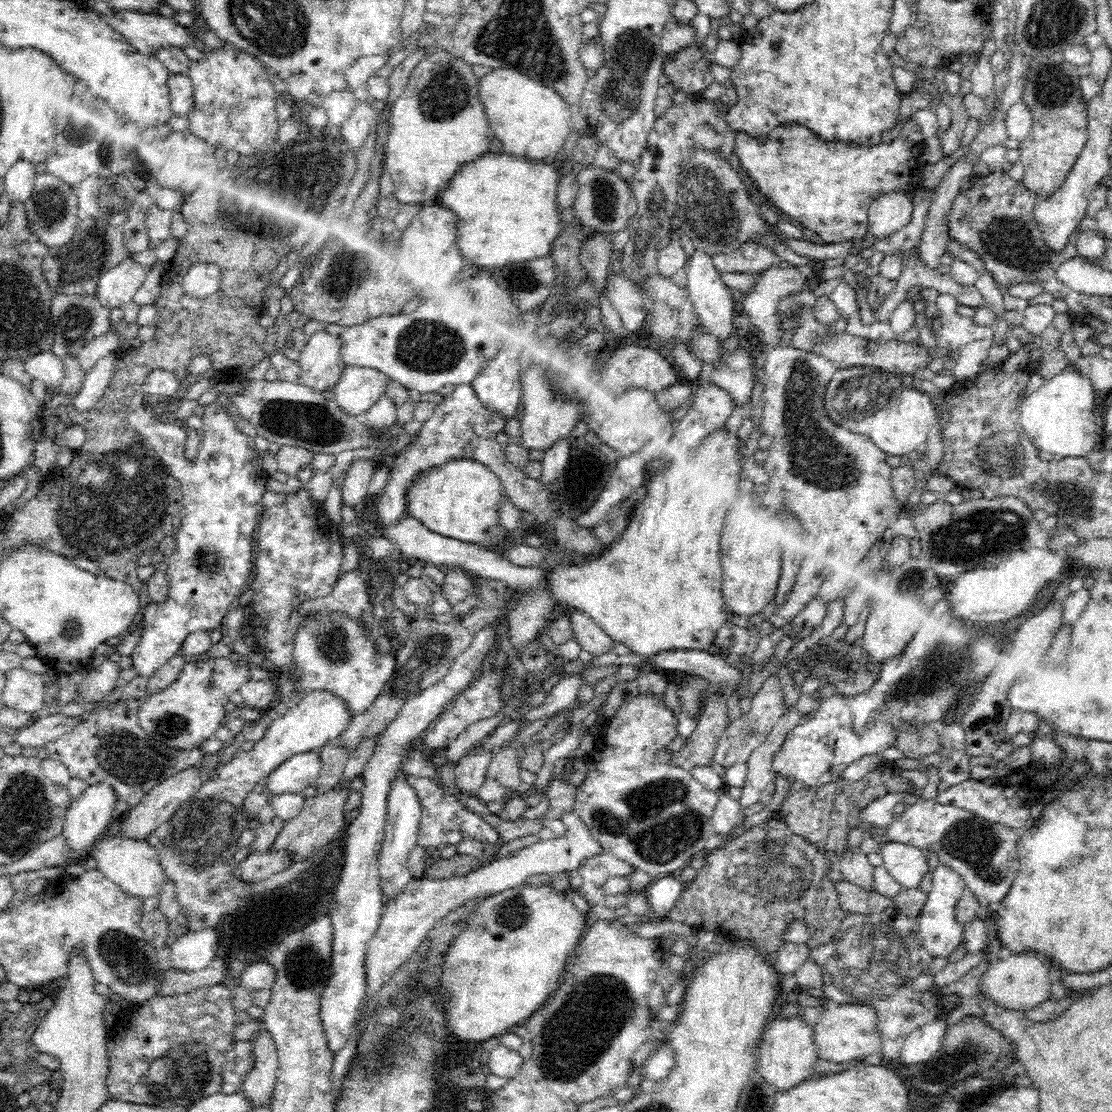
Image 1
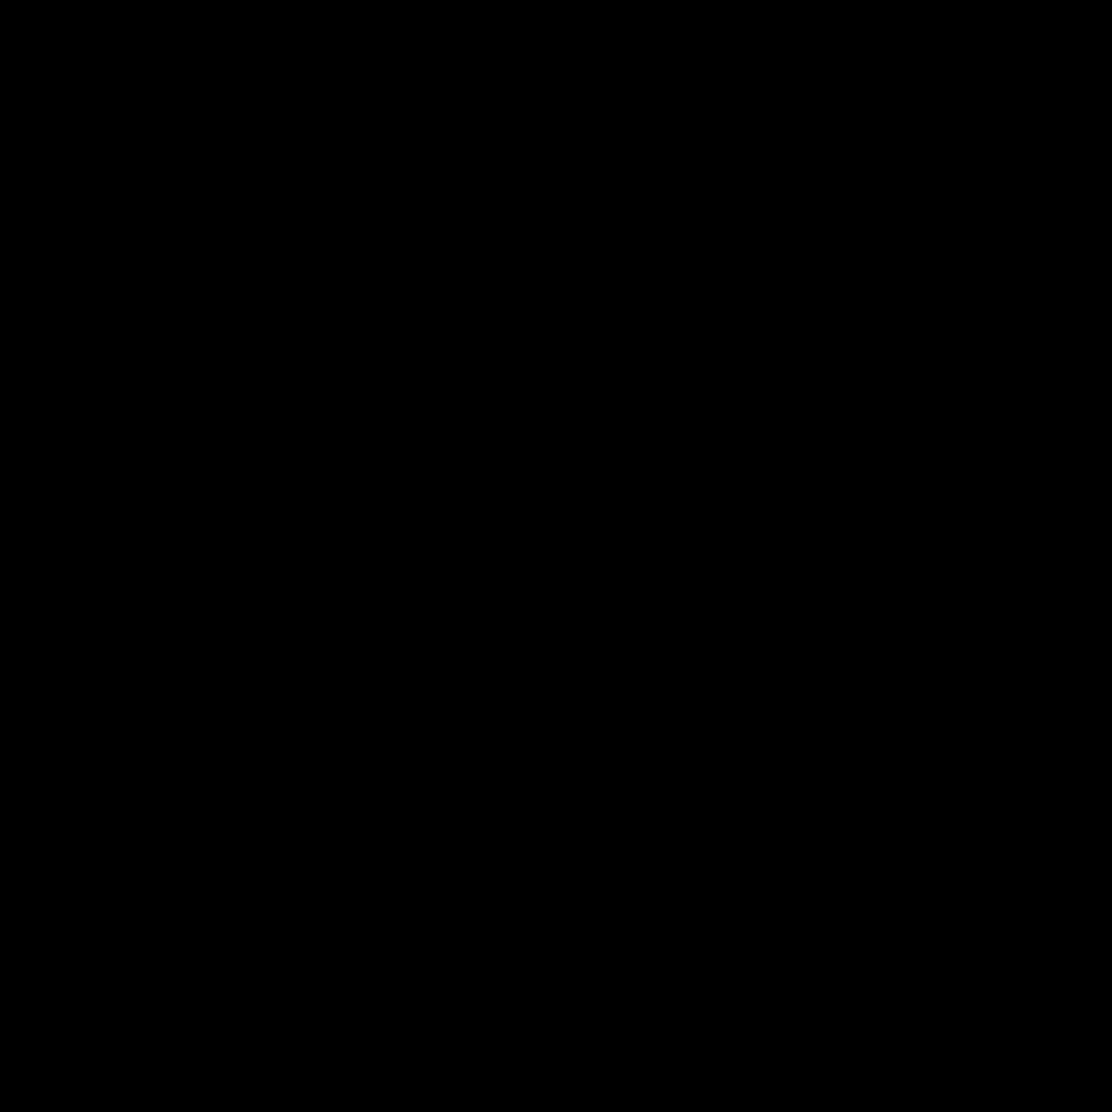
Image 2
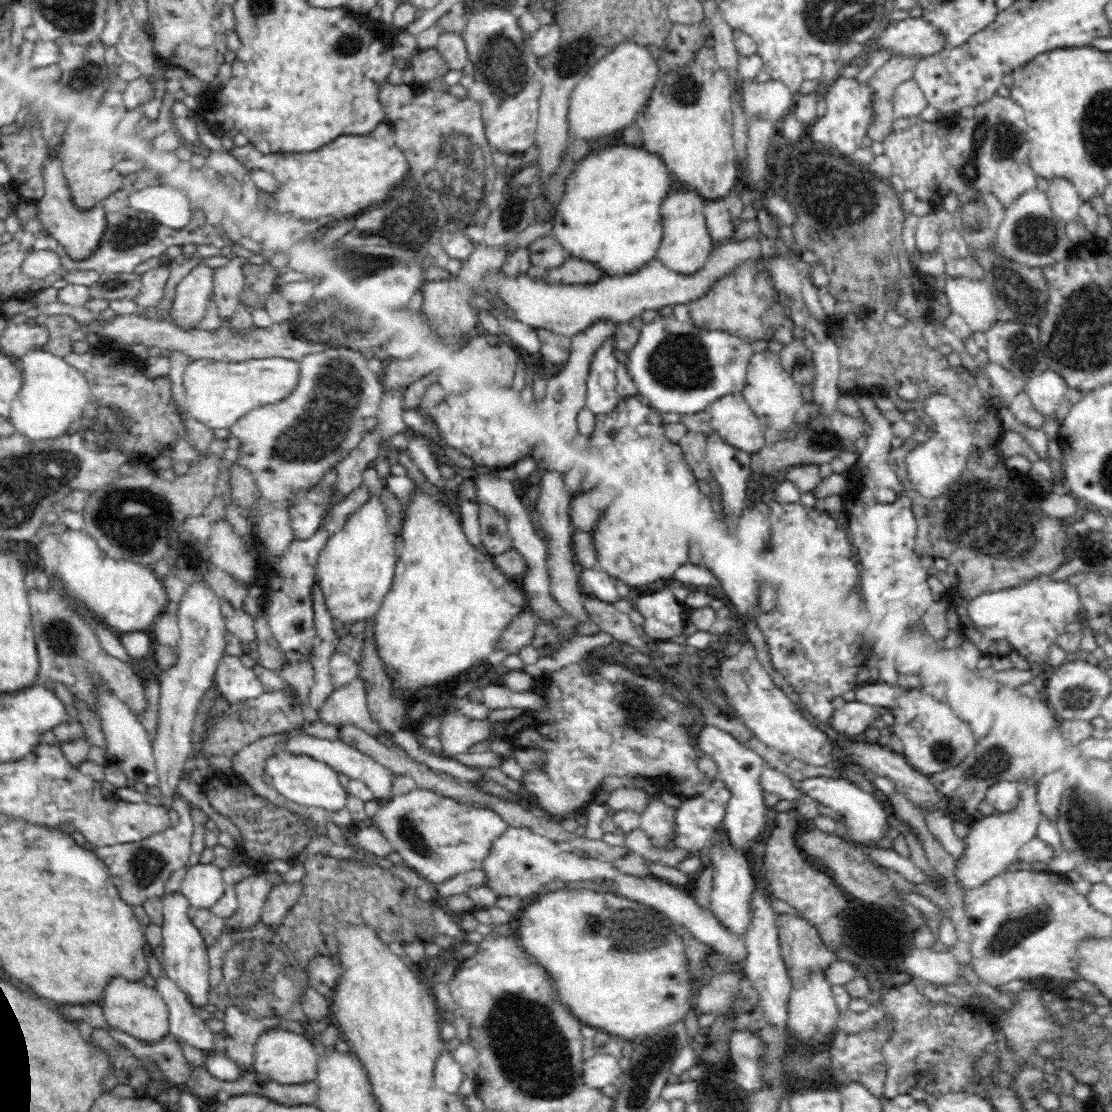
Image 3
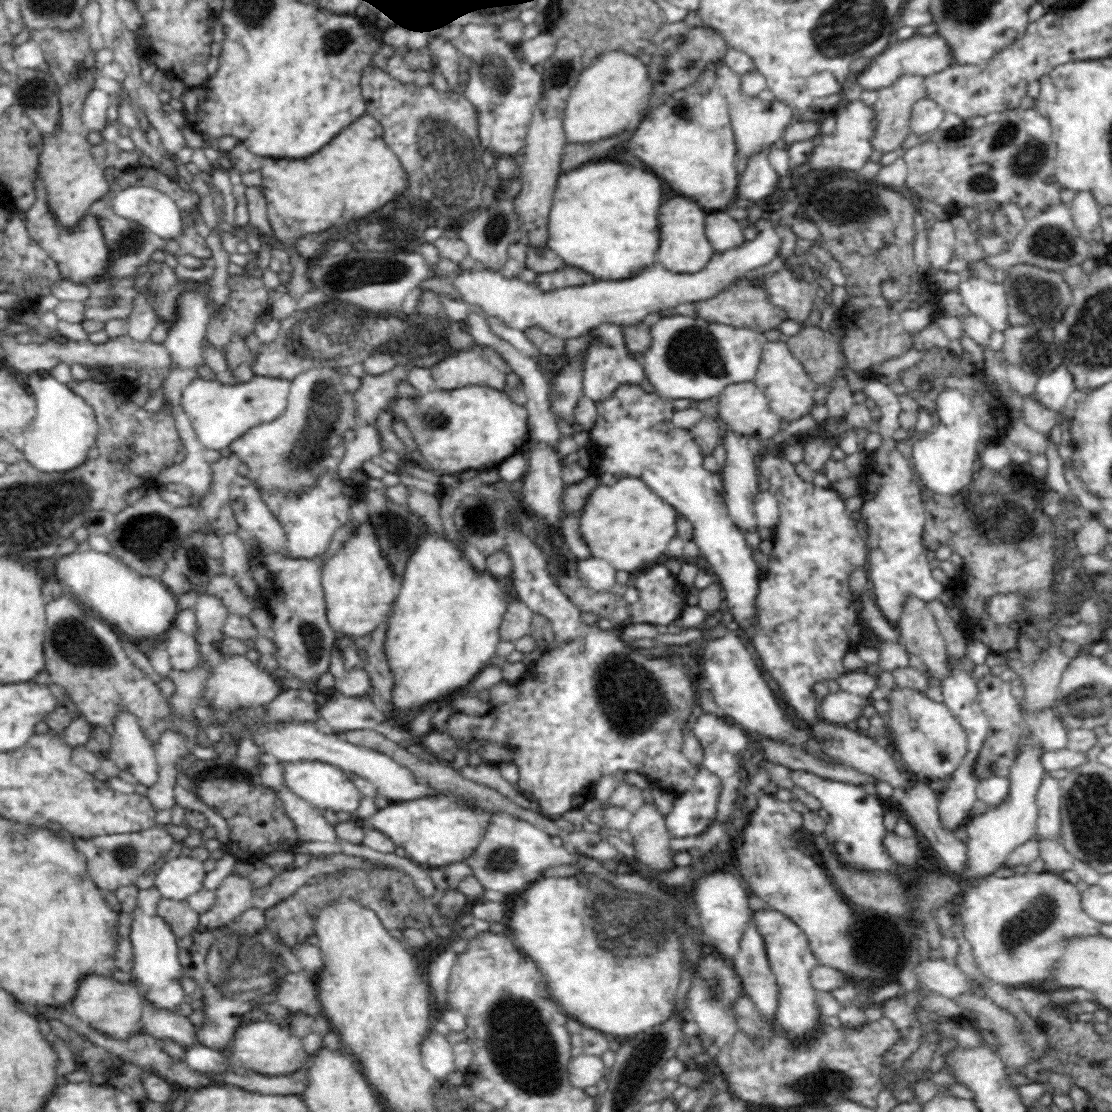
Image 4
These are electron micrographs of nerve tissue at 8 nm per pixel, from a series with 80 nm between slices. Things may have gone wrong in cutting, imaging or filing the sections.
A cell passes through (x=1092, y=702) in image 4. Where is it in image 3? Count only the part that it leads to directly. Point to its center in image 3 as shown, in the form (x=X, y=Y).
(x=1075, y=693)

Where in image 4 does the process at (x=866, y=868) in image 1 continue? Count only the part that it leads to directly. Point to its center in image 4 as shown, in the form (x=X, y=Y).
(x=234, y=895)

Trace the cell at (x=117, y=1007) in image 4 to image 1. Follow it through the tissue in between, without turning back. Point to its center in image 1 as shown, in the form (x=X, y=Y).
(x=1020, y=982)

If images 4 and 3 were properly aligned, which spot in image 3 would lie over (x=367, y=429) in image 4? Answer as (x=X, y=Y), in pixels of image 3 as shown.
(x=385, y=418)

